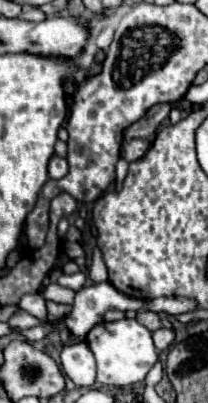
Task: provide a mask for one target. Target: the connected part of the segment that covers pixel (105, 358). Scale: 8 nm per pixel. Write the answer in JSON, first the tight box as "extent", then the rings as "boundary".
{"extent":[86,317,158,387],"boundary":[[[124,317],[124,319],[114,321],[114,323],[106,323],[106,321],[98,323],[88,333],[86,343],[96,357],[96,365],[98,365],[98,377],[96,379],[108,387],[124,387],[124,385],[144,381],[146,373],[158,361],[156,347],[152,343],[152,333],[144,325],[140,325],[136,319]]]}

